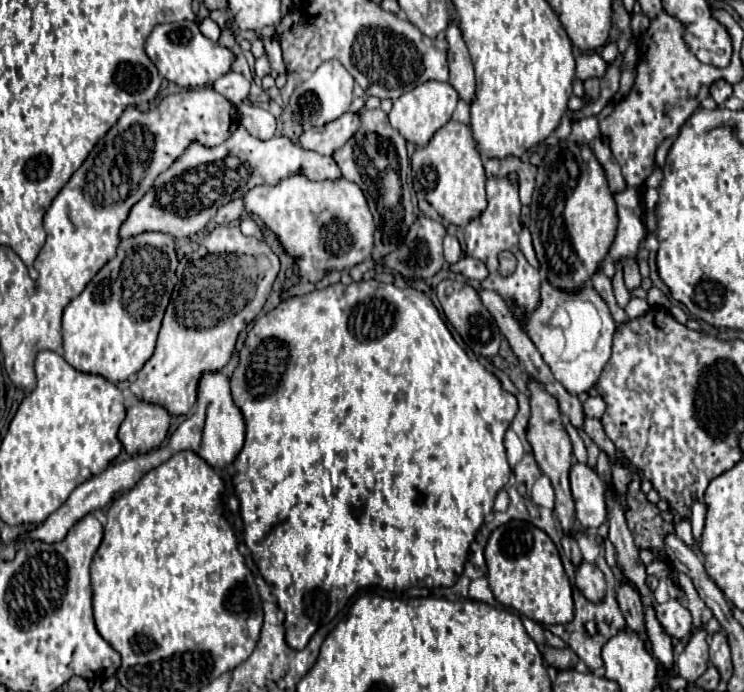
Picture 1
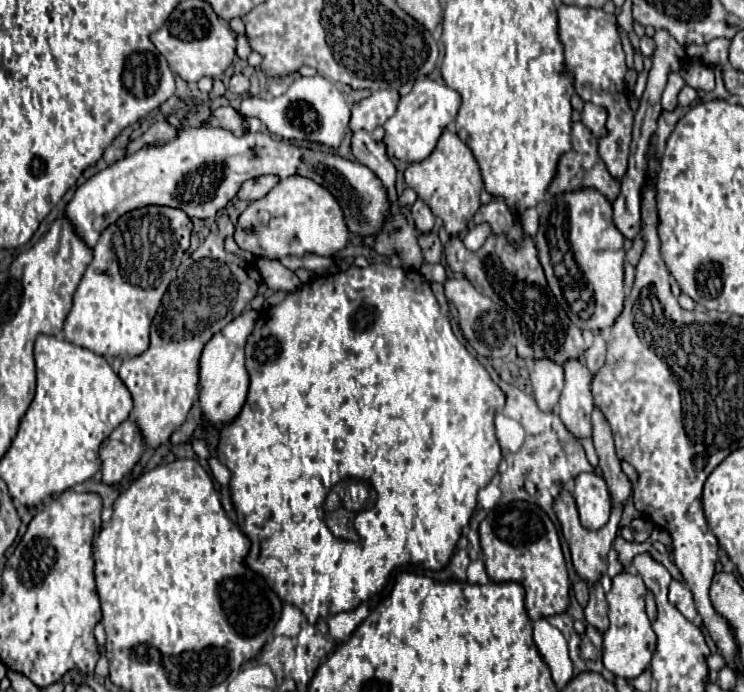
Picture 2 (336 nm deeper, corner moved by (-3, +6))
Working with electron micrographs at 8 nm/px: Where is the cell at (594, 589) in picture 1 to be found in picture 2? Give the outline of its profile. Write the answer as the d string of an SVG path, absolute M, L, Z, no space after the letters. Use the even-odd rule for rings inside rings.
M600 582L590 586L590 600L588 606L584 608L584 614L586 614L586 622L592 624L600 634L608 630L608 604Z

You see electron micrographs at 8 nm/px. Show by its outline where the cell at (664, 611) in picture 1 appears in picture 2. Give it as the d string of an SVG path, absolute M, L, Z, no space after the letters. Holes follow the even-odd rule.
M672 580L670 592L668 592L668 600L670 600L670 602L682 612L682 616L688 618L690 622L698 616L696 606L694 606L694 600L692 600L692 592L688 590L688 586L686 586L684 582Z

